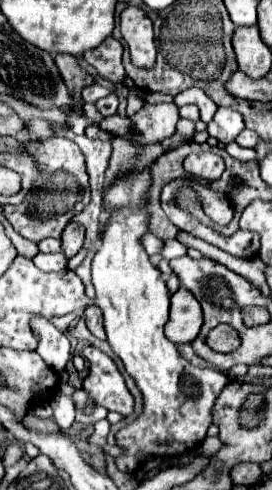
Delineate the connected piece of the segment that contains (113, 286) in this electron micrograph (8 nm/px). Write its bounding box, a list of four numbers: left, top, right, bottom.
[92,169,228,473]

